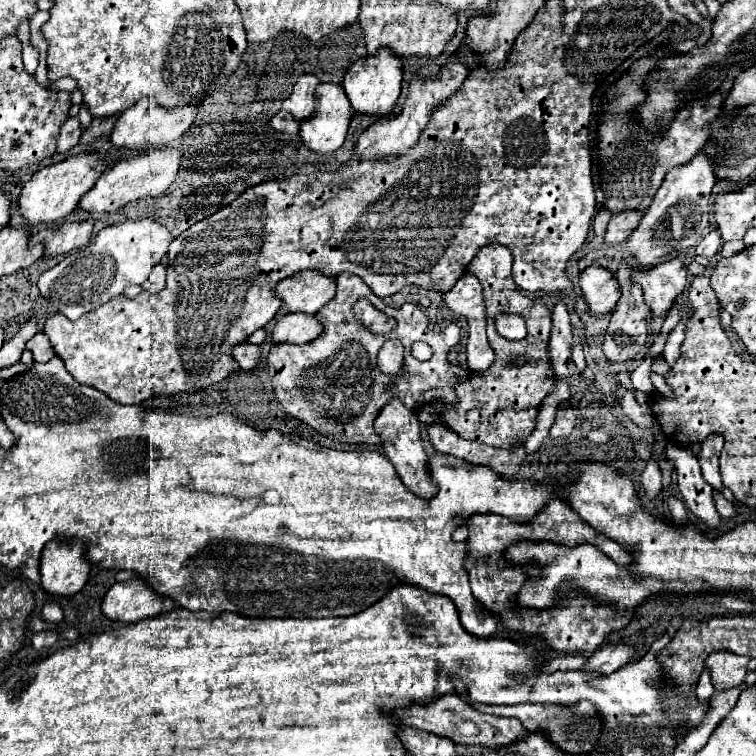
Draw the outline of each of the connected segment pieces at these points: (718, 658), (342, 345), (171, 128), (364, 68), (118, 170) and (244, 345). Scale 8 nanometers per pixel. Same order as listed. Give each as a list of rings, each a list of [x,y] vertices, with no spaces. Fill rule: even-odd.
[[[715,652],[709,654],[705,666],[711,672],[711,682],[717,690],[727,690],[743,684],[747,674],[747,656],[739,656],[733,652]]]
[[[339,274],[335,278],[335,284],[335,298],[317,312],[319,322],[323,322],[323,332],[303,346],[273,346],[267,356],[273,390],[281,406],[291,416],[313,424],[311,428],[333,440],[353,444],[379,444],[379,436],[373,432],[373,420],[391,396],[401,398],[401,402],[411,410],[417,410],[423,404],[431,404],[433,400],[455,404],[453,384],[457,382],[443,382],[443,378],[453,376],[453,380],[465,380],[469,370],[467,366],[463,368],[461,364],[449,362],[447,356],[453,348],[445,346],[445,330],[429,330],[429,320],[417,304],[403,304],[399,308],[385,306],[385,302],[375,296],[359,276]],[[361,296],[367,296],[367,300],[373,302],[375,308],[393,316],[397,320],[397,328],[385,336],[375,336],[367,328],[363,328],[363,324],[359,324],[351,314],[351,304]],[[393,338],[399,340],[405,348],[405,376],[399,378],[389,378],[381,370],[377,370],[377,352],[383,342]],[[415,340],[429,342],[429,346],[435,348],[435,358],[443,360],[415,360],[411,356],[411,344]]]
[[[141,98],[137,104],[127,108],[119,116],[109,142],[113,148],[127,148],[127,150],[139,150],[139,148],[147,150],[157,146],[169,146],[189,130],[189,126],[195,120],[195,114],[197,114],[195,106],[185,106],[181,110],[165,110],[157,106],[151,98]]]
[[[379,50],[375,56],[365,56],[363,60],[359,58],[347,70],[341,86],[351,102],[351,108],[357,114],[387,116],[387,114],[391,114],[391,110],[399,98],[399,92],[401,92],[401,60],[387,50]]]
[[[163,148],[163,150],[147,150],[141,156],[117,162],[113,168],[101,174],[101,178],[95,182],[95,186],[89,192],[83,194],[77,210],[79,212],[117,212],[127,202],[133,202],[145,196],[163,194],[175,180],[181,154],[183,152],[177,148]]]
[[[241,342],[241,344],[235,344],[233,346],[233,358],[235,362],[241,366],[241,370],[251,370],[259,364],[259,346],[255,344],[249,344],[249,342]]]

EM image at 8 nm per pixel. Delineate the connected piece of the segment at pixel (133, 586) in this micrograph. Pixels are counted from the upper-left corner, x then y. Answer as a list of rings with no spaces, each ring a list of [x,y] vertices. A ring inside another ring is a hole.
[[[133,578],[131,582],[113,584],[101,602],[101,612],[109,620],[139,622],[173,608],[171,598],[163,598],[153,592],[143,580]]]

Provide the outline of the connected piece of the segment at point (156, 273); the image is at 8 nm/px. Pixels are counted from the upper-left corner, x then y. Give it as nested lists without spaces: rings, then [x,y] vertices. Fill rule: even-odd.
[[[155,264],[155,268],[149,274],[149,280],[145,280],[143,288],[149,292],[159,292],[165,288],[165,266],[163,264]]]

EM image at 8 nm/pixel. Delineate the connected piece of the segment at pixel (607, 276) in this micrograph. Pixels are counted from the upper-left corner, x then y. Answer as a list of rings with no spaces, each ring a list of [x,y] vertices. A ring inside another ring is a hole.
[[[597,264],[585,268],[579,276],[579,286],[591,316],[607,316],[613,312],[619,300],[619,286],[609,270]]]

